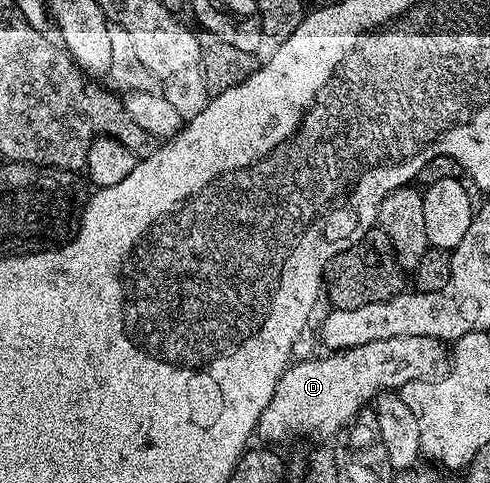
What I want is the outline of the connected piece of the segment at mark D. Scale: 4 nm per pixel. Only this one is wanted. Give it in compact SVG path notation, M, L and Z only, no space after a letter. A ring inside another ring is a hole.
M416 334L380 338L364 342L364 346L334 350L326 355L330 356L291 363L280 378L276 394L272 394L272 402L264 406L264 414L260 414L256 429L267 445L278 446L281 440L302 435L322 440L318 442L329 441L337 437L379 393L429 381L448 364L448 348L443 341Z

